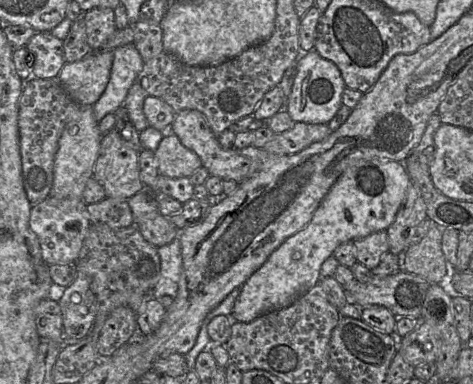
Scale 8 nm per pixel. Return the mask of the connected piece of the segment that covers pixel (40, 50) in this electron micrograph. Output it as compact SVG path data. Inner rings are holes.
M51 32L35 33L25 46L35 56L33 74L38 79L57 79L66 64L63 51L63 40L54 37Z

